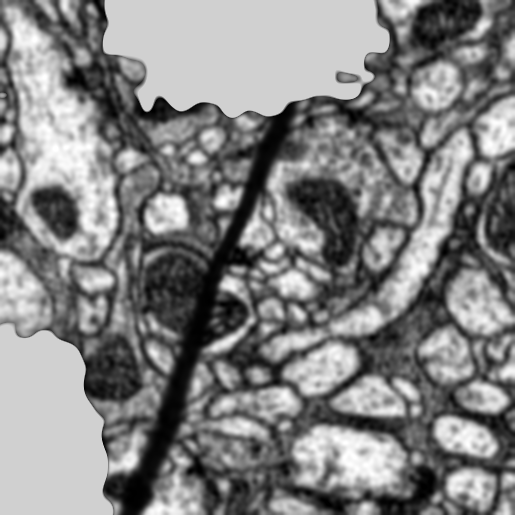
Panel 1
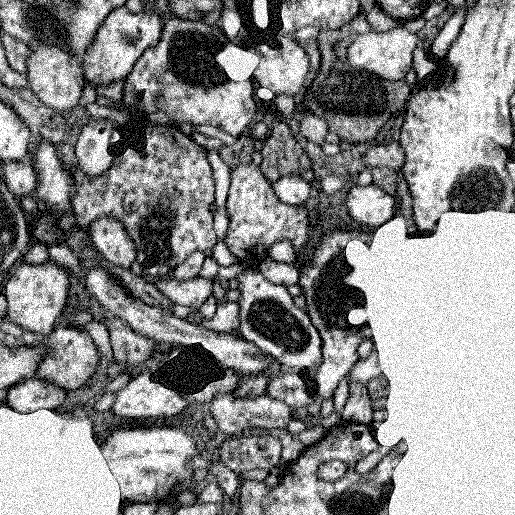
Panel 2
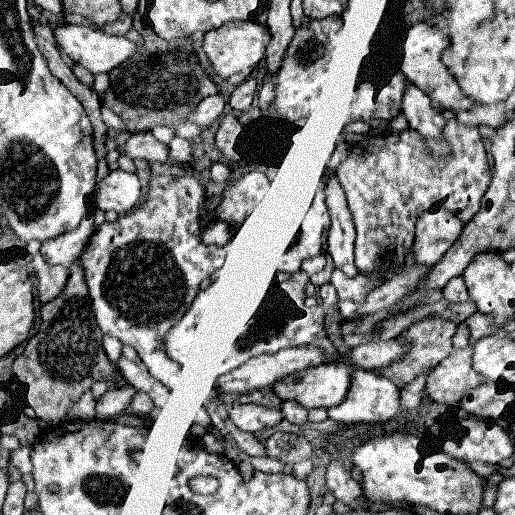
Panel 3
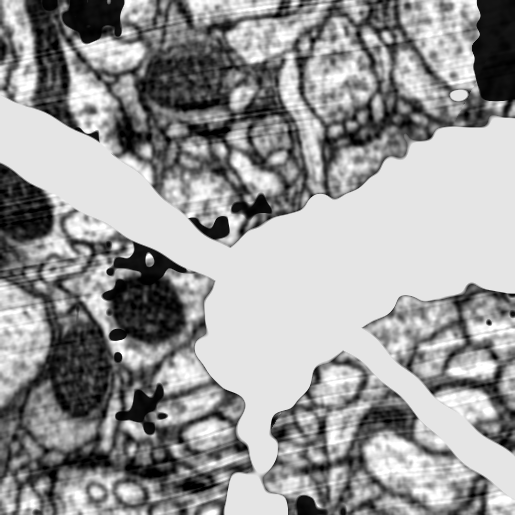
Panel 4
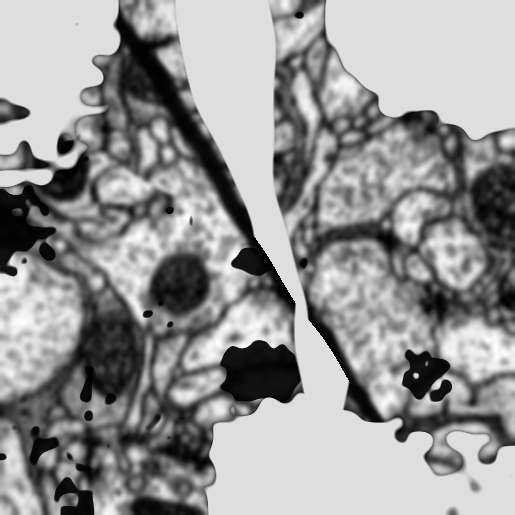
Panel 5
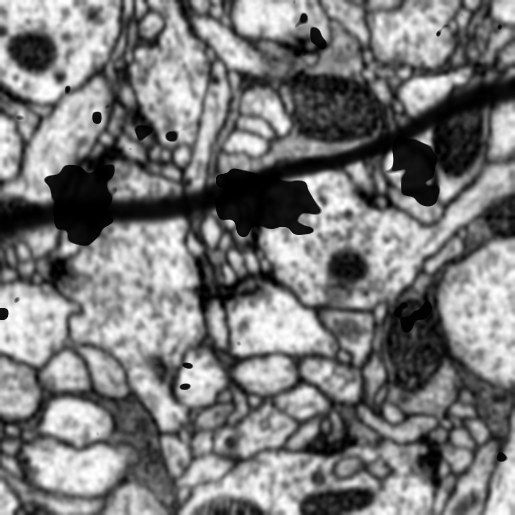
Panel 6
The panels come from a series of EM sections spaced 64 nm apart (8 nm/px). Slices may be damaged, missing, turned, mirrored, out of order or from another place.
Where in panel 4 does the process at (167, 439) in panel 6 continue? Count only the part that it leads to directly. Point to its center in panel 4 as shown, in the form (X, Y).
(337, 473)

